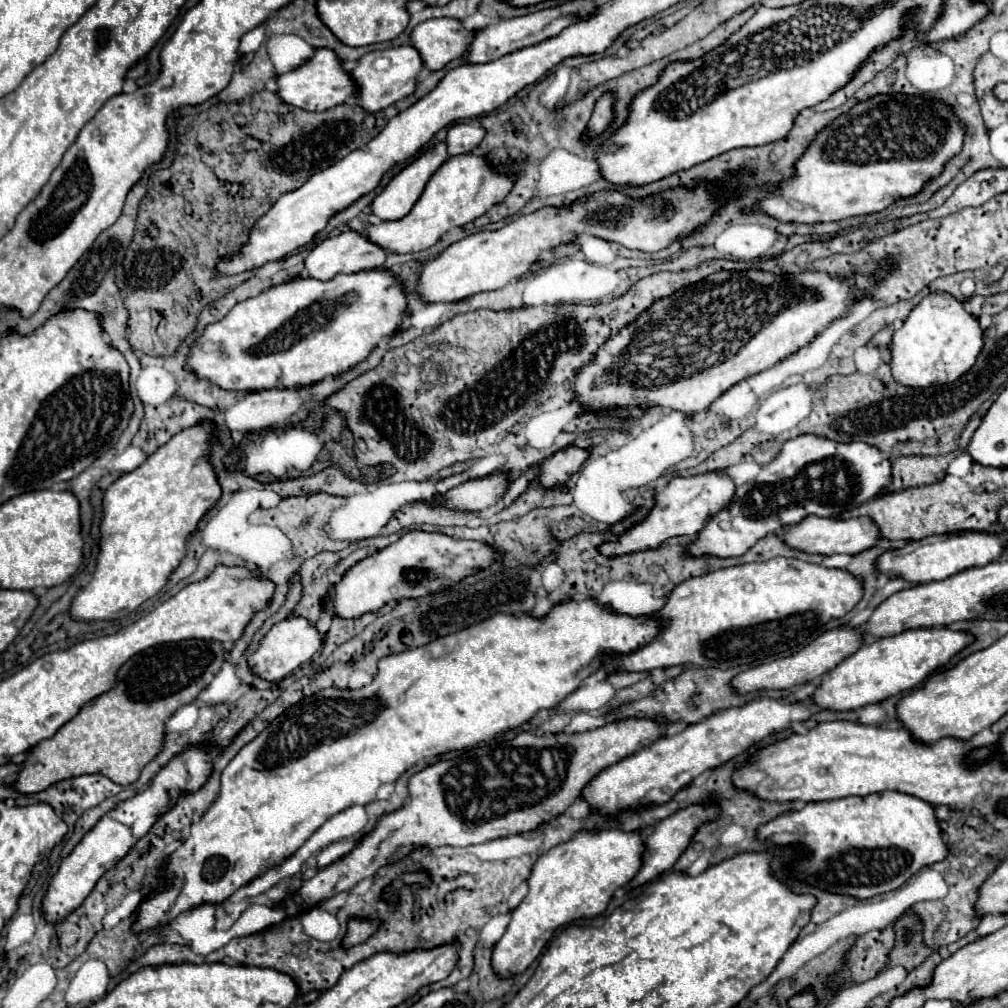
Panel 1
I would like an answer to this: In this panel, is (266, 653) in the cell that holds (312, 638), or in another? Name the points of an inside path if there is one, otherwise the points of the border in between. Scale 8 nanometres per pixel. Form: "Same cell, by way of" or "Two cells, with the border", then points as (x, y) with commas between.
Same cell, by way of (289, 647)

